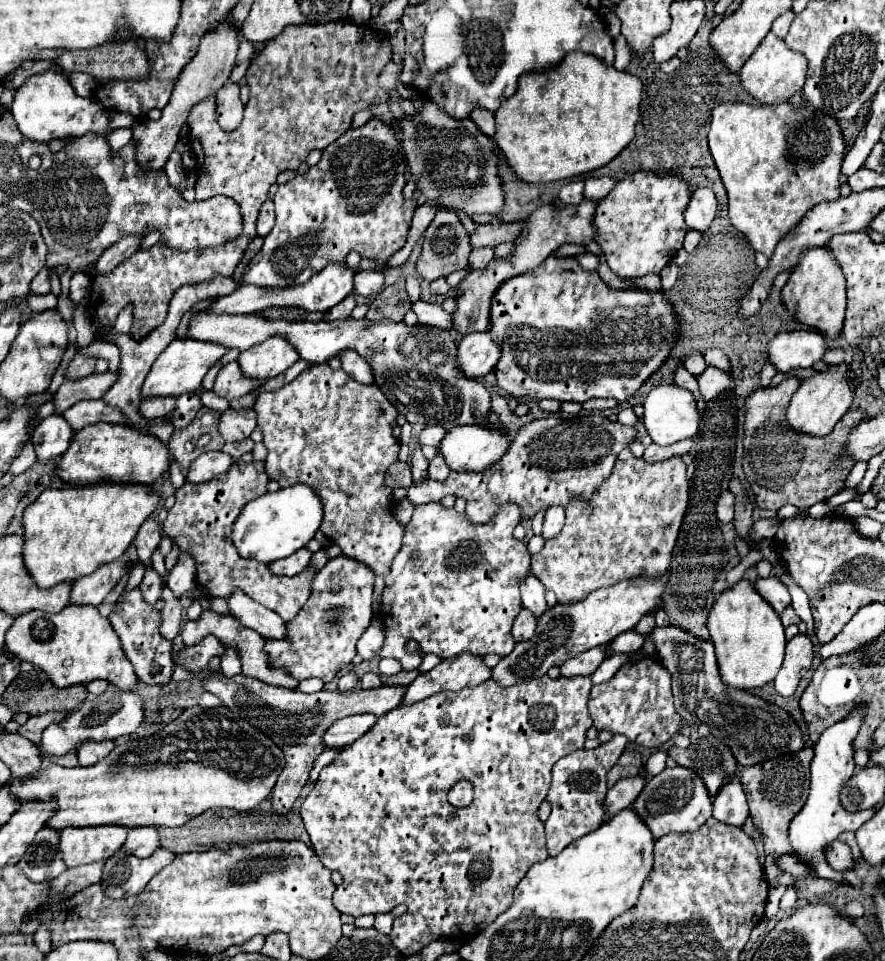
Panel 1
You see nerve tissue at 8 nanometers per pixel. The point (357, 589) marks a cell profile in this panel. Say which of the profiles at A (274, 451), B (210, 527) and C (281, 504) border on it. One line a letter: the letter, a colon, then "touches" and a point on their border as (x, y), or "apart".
A: touches (359, 563)
B: touches (307, 599)
C: apart

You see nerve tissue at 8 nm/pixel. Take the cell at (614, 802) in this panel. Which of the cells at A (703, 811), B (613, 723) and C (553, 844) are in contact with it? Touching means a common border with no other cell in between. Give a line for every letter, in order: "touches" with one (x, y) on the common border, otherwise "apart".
A: touches (639, 792)
B: apart
C: touches (602, 804)

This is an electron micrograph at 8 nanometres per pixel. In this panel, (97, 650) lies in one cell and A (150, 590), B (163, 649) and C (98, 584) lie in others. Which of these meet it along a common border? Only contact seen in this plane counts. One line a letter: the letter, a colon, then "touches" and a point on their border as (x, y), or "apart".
A: apart
B: touches (121, 648)
C: touches (82, 605)

